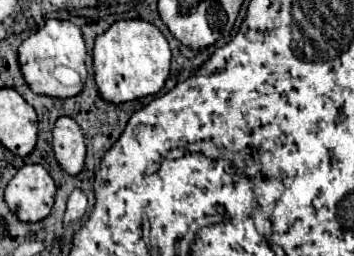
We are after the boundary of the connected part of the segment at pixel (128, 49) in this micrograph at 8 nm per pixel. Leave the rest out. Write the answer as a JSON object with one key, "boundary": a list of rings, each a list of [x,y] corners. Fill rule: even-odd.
{"boundary":[[[122,19],[96,37],[94,73],[98,93],[104,101],[124,103],[158,93],[170,75],[172,51],[162,31],[144,19]]]}

